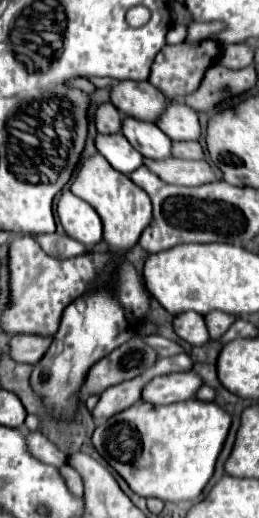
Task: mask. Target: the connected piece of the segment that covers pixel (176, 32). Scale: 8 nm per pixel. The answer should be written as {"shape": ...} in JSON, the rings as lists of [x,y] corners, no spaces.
{"shape":[[[174,24],[170,27],[166,35],[167,44],[177,44],[184,42],[187,36],[187,26],[181,24]]]}

